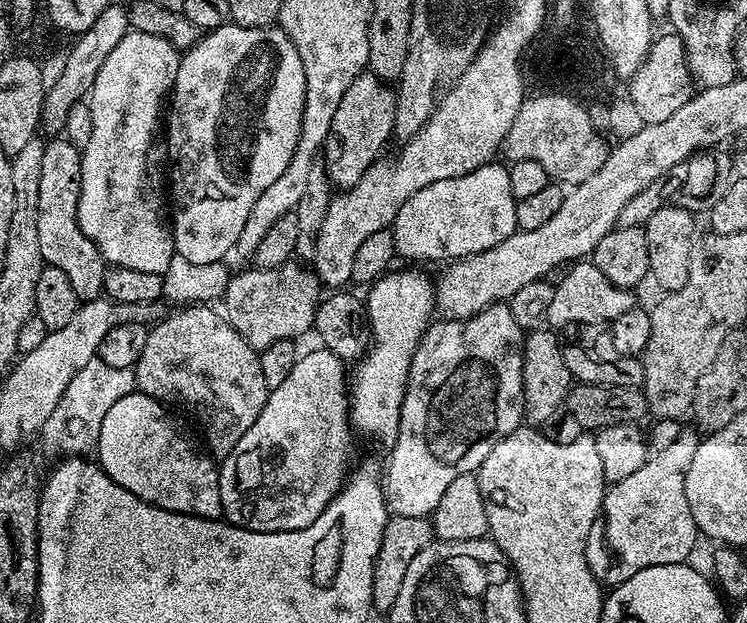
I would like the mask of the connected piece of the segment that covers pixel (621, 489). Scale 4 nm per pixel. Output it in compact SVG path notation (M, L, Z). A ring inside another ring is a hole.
M692 426L681 427L675 442L669 442L663 450L652 452L648 461L634 474L622 478L622 482L608 484L604 494L602 528L604 536L616 555L616 565L608 572L609 585L615 586L634 578L638 570L650 566L683 564L696 548L698 529L694 514L690 514L690 502L686 502L686 470L694 459L701 437Z

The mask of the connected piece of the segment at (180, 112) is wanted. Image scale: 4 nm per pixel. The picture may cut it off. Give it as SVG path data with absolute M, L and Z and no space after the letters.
M234 23L223 24L221 28L214 28L205 31L200 37L200 41L194 47L187 49L180 57L180 65L178 66L178 74L176 81L170 93L170 103L166 108L166 160L172 163L172 176L170 172L170 227L172 229L172 240L176 243L176 255L186 258L190 262L218 262L224 260L231 253L232 248L238 242L238 234L242 234L242 226L246 226L246 218L250 218L250 209L254 206L254 202L258 200L263 190L266 190L274 181L278 179L278 174L282 174L282 170L286 170L286 166L290 164L290 158L294 156L294 146L298 146L298 138L300 137L300 127L302 126L302 110L306 102L306 70L302 70L302 58L298 55L297 47L284 30L278 26L269 26L266 28L243 28Z

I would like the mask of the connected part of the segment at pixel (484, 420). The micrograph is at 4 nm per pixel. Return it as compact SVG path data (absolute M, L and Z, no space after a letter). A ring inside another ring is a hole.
M504 302L465 320L440 318L429 323L412 355L388 469L382 472L384 499L391 515L431 517L446 486L462 474L475 473L486 462L486 454L506 434L521 427L525 335Z

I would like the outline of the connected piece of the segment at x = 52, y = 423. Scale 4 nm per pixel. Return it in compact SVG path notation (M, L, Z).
M94 359L86 362L74 378L70 378L70 386L58 398L54 412L44 423L42 437L52 448L61 448L63 455L68 458L80 458L91 453L98 442L98 434L102 430L102 418L106 418L106 410L118 402L136 387L136 374L131 368L115 368L106 366L106 362Z

